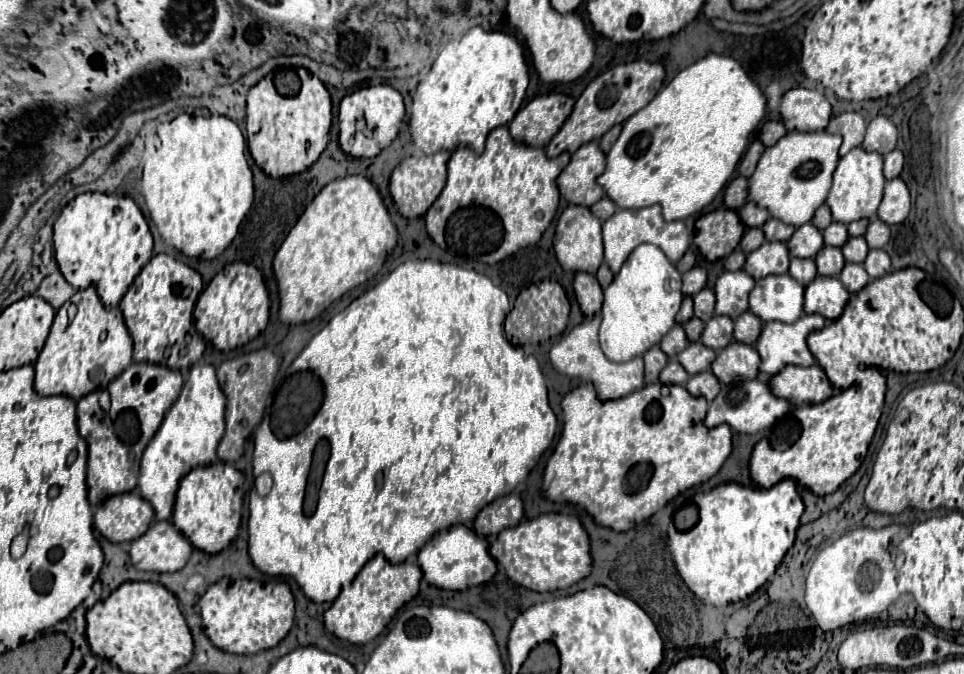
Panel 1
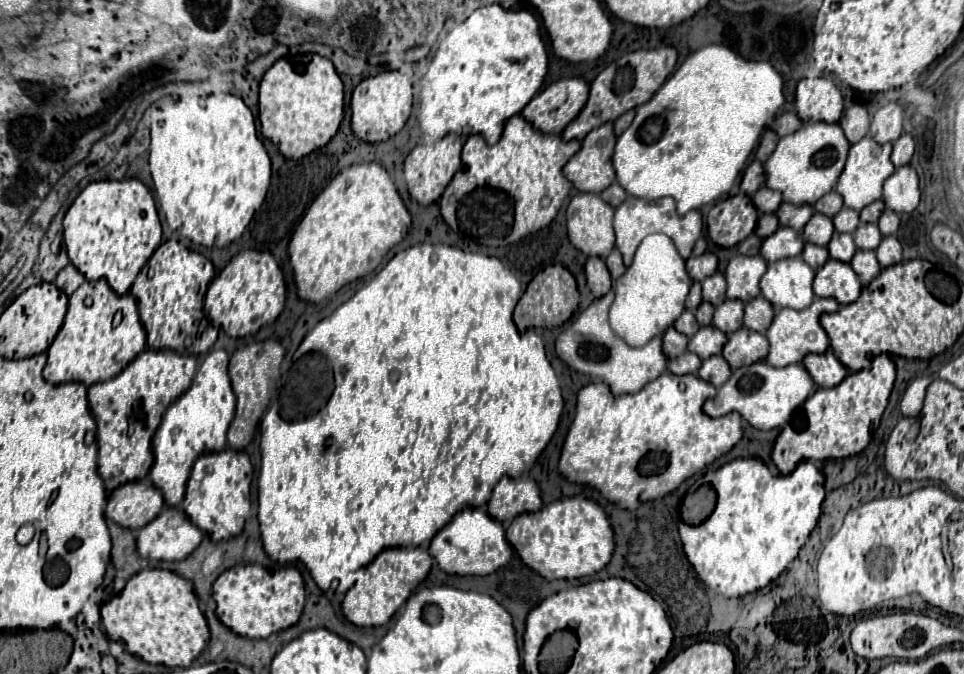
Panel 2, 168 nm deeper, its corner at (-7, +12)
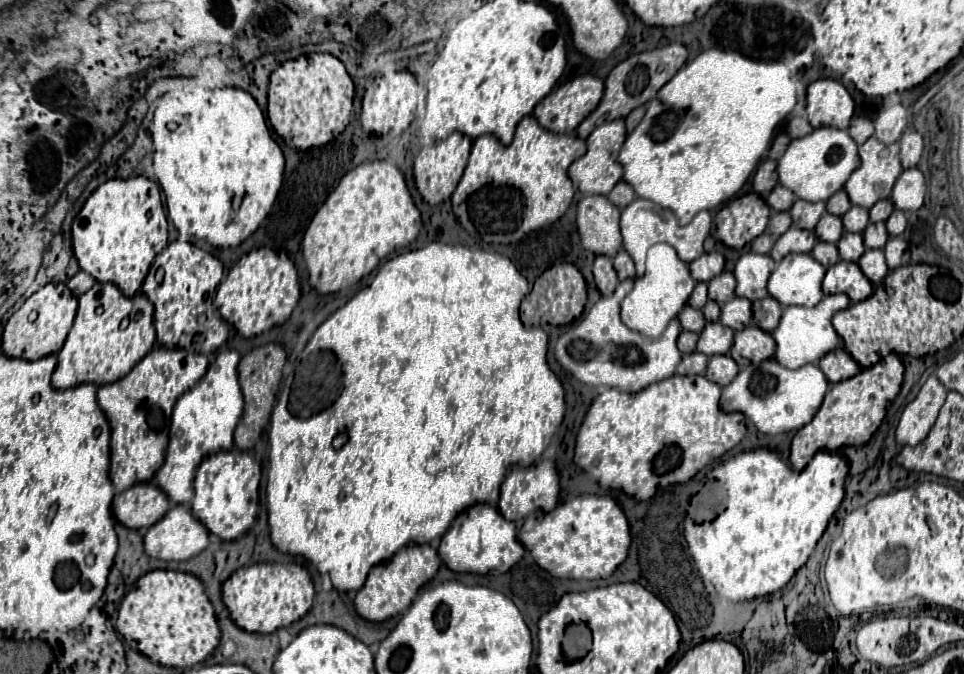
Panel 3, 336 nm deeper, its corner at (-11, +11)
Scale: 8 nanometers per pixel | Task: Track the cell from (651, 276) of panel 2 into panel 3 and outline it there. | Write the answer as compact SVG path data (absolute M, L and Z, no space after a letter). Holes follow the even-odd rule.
M656 243L648 249L646 273L634 279L634 289L620 305L620 317L628 329L638 331L644 337L656 339L666 329L666 325L682 311L694 287L696 281L692 279L688 265L680 261L676 249L668 243Z

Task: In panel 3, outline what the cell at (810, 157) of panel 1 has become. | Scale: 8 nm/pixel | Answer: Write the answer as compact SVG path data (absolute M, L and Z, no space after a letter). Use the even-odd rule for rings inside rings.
M820 127L810 135L792 139L788 149L778 161L778 183L792 189L798 199L804 201L826 201L832 193L844 187L852 169L856 169L858 145L852 141L848 131L836 127Z

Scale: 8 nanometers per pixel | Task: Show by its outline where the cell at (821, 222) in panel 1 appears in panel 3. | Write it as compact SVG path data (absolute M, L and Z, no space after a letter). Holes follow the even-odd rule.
M840 189L836 191L828 201L826 201L826 211L832 213L832 215L844 215L846 211L850 209L850 201L848 201L848 195Z

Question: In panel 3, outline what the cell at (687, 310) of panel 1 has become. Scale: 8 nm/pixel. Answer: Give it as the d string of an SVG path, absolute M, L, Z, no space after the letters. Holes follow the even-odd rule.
M698 283L688 299L688 305L694 309L702 309L706 305L706 301L708 301L708 287L704 283Z

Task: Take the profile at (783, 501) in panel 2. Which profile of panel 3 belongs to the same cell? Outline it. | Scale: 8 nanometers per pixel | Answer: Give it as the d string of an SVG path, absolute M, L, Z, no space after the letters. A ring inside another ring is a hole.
M754 449L732 457L712 469L726 493L726 507L716 521L706 521L696 531L690 525L686 541L694 563L720 595L746 601L782 589L808 561L822 537L828 519L844 497L848 463L838 453L820 451L802 471L794 471L770 449ZM696 533L702 537L698 539Z

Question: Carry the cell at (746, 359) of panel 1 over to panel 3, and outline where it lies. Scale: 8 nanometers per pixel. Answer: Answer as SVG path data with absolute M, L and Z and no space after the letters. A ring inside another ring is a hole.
M748 325L746 329L738 331L734 337L734 345L730 349L730 357L740 365L754 365L764 359L770 359L776 351L776 343L770 333L764 333L756 325Z

